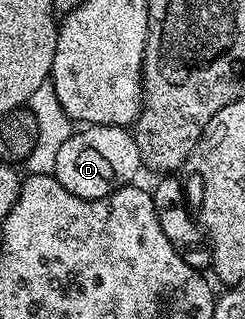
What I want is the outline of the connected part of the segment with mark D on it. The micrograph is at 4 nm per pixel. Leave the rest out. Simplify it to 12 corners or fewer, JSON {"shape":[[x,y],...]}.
{"shape":[[85,125],[60,147],[52,176],[99,199],[142,172],[128,128]]}

